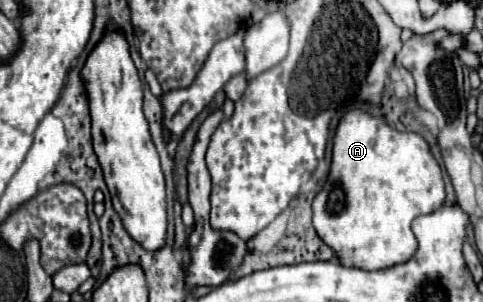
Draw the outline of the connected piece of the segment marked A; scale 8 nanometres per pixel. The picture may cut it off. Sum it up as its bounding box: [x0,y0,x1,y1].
[312,109,446,271]

